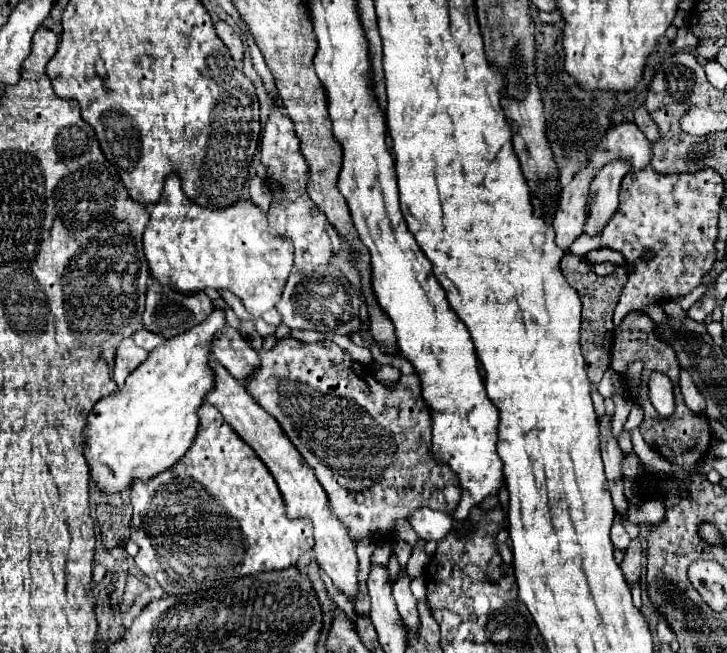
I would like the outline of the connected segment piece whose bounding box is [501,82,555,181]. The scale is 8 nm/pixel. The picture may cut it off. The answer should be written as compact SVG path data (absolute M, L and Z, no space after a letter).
M536 83L529 84L529 92L523 101L515 101L509 93L503 95L501 105L505 111L505 117L511 121L513 131L513 149L519 157L521 171L527 181L537 181L537 177L545 177L545 173L553 173L553 153L549 149L549 143L545 141L545 117L540 90Z

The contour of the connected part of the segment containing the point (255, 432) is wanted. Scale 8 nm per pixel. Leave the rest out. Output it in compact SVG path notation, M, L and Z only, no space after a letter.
M211 361L213 371L217 373L217 385L213 393L205 399L207 403L215 405L225 421L239 433L241 439L247 441L247 445L253 447L253 451L261 457L261 461L267 465L271 475L275 477L289 517L309 517L315 527L315 559L319 567L331 577L333 585L351 601L357 603L361 599L359 595L359 581L357 581L357 569L359 569L359 559L355 553L355 543L349 531L337 517L331 513L331 505L327 499L325 489L319 485L315 473L305 465L305 459L301 453L295 449L295 445L283 435L283 429L279 429L277 421L273 415L269 415L257 401L251 399L251 395L245 391L245 387L231 377L231 373L217 361Z

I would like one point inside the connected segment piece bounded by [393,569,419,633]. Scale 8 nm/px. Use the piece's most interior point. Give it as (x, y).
(407, 604)

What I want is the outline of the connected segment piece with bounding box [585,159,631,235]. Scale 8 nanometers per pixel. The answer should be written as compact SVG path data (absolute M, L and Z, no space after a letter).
M623 159L611 161L605 165L593 179L591 183L591 199L589 199L589 217L585 223L585 233L587 235L597 235L611 219L619 205L619 187L623 177L629 173L631 165Z

